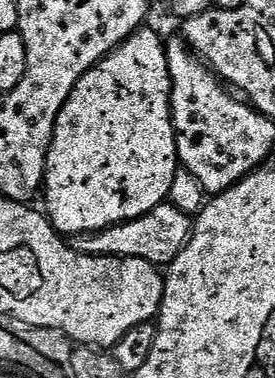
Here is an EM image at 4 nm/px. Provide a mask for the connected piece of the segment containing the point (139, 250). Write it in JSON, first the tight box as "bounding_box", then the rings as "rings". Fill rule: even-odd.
{"bounding_box":[71,204,194,268],"rings":[[[162,204],[130,222],[120,222],[117,226],[95,230],[92,234],[72,235],[71,245],[80,254],[100,258],[138,258],[147,260],[152,266],[165,268],[175,260],[175,256],[179,256],[179,252],[183,252],[183,248],[193,237],[193,224],[194,219],[190,215],[184,214],[172,204]]]}

